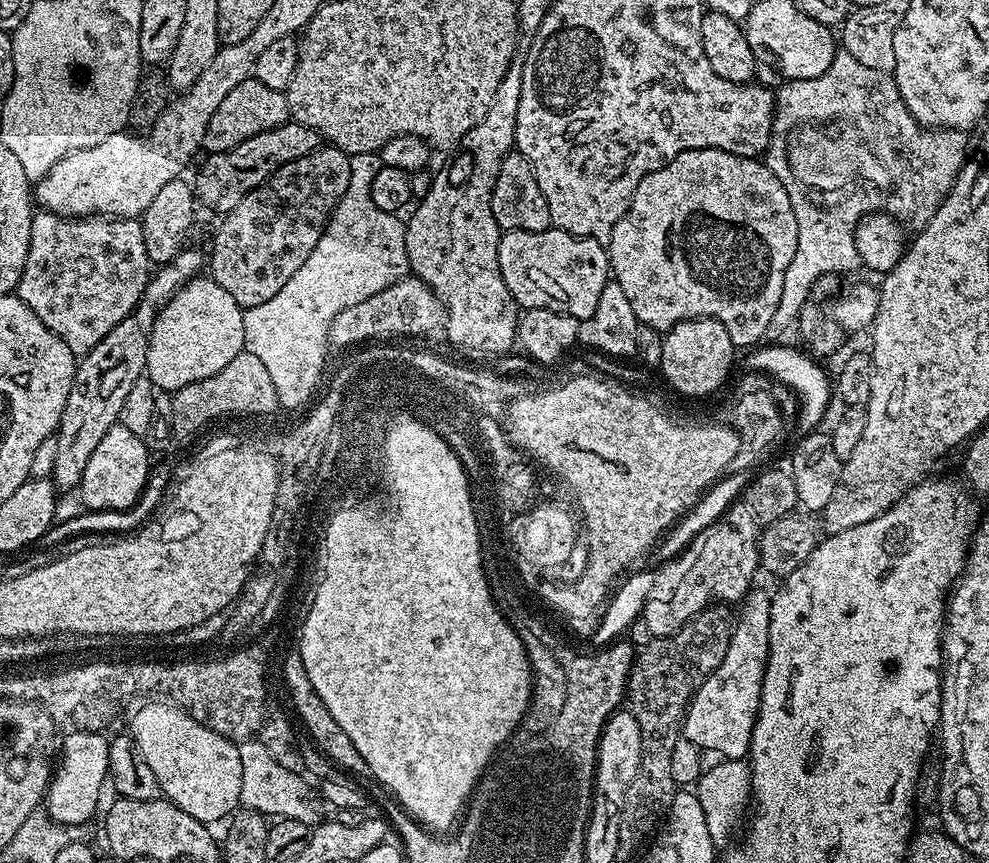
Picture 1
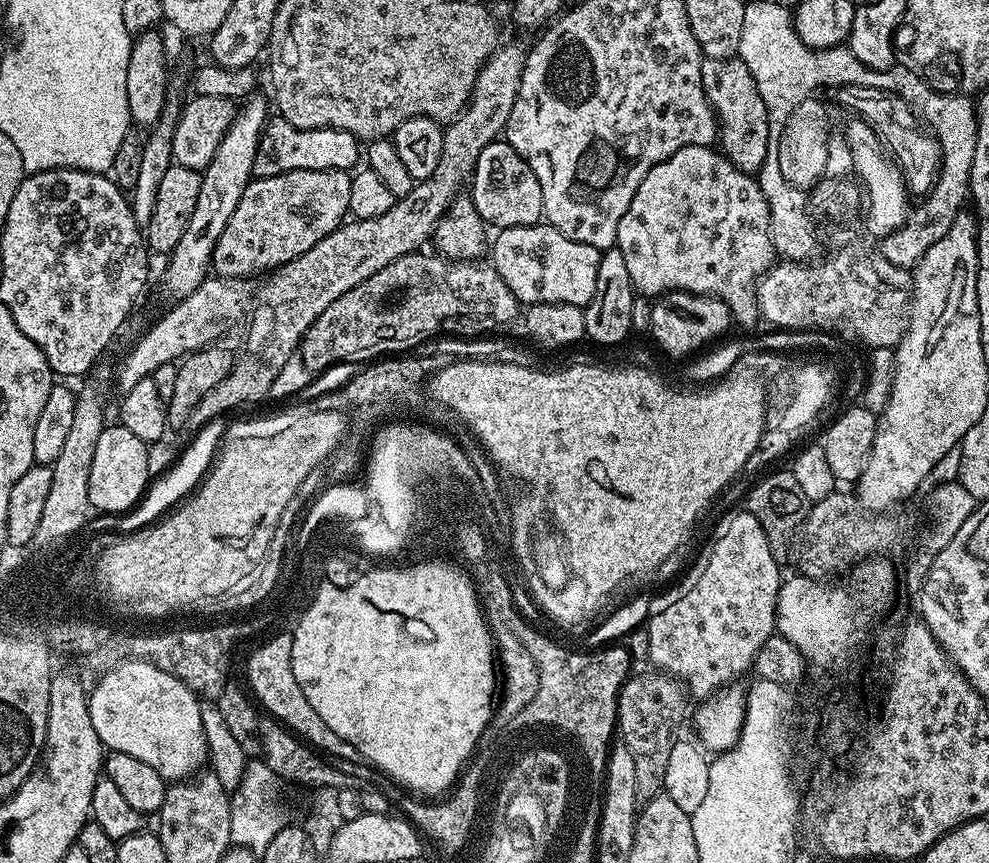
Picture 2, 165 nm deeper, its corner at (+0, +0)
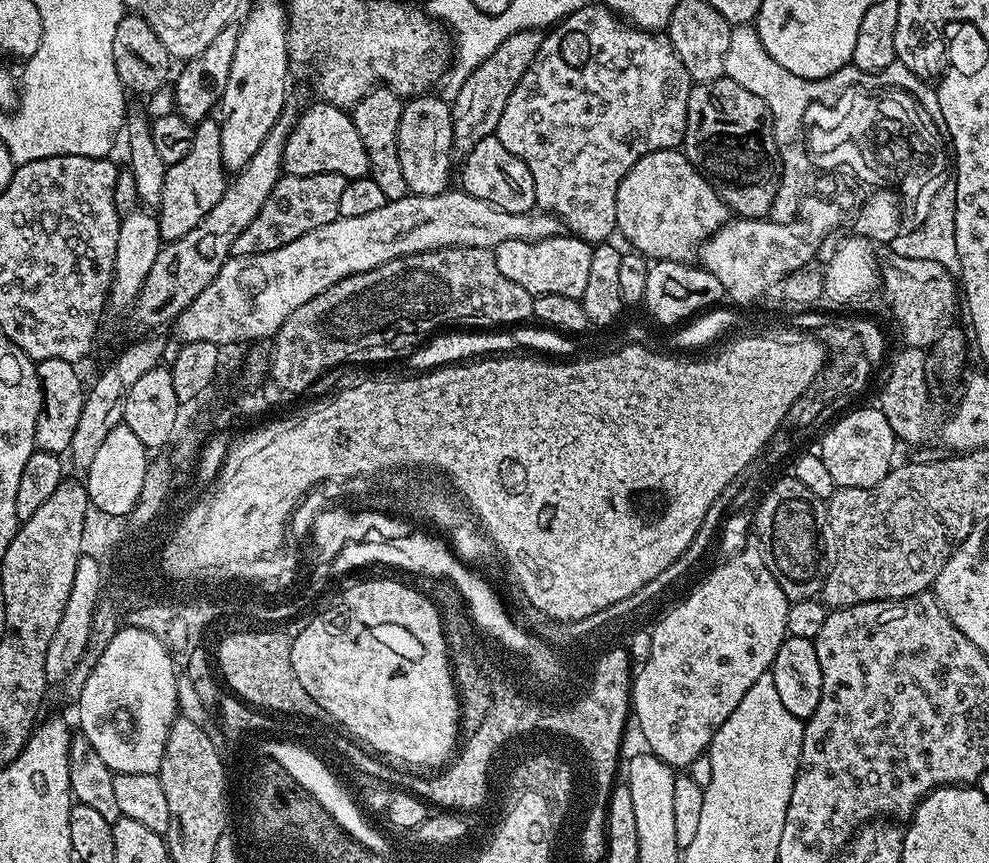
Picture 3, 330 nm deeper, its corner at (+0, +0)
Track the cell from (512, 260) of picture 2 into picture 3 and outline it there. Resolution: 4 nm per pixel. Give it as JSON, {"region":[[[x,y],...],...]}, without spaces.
{"region":[[[561,234],[554,238],[536,240],[532,244],[525,240],[507,240],[497,246],[494,251],[498,270],[502,270],[502,274],[506,274],[506,278],[510,278],[510,282],[522,286],[522,290],[529,292],[533,298],[542,294],[562,294],[566,298],[580,300],[586,294],[586,278],[590,275],[592,249],[593,245],[580,239],[579,236]]]}

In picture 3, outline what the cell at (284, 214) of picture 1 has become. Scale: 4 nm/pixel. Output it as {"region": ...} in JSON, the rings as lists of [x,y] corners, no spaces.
{"region":[[[342,174],[281,175],[258,216],[235,239],[231,255],[249,256],[278,250],[278,246],[286,246],[286,242],[294,242],[294,238],[302,238],[302,234],[334,222],[340,216],[338,201],[347,185],[348,179]]]}

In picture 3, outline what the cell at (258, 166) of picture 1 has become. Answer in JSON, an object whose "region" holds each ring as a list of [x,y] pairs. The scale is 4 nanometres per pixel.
{"region":[[[315,102],[296,117],[296,125],[284,147],[284,172],[290,176],[342,174],[348,181],[368,175],[366,146],[354,130],[351,115],[332,104]]]}

